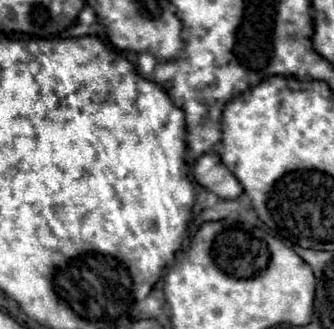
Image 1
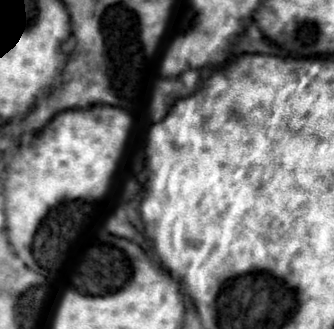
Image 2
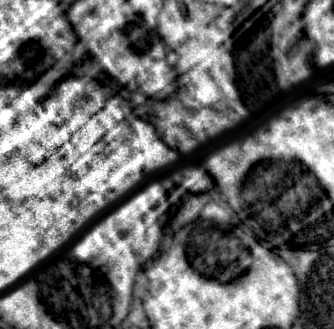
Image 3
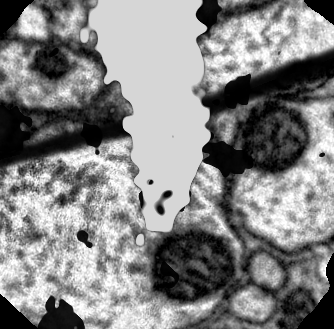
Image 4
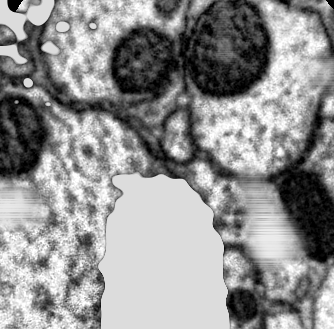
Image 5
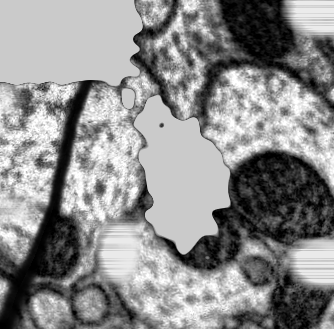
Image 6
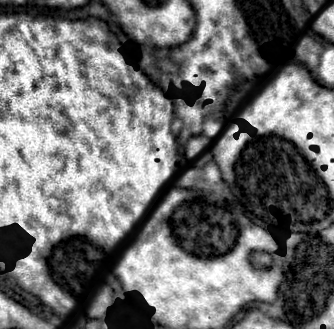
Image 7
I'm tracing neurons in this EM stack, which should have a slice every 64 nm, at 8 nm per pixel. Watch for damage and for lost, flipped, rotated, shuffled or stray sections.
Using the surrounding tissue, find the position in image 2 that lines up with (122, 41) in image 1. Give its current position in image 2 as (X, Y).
(215, 58)

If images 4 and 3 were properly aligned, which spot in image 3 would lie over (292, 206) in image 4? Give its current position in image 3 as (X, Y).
(191, 313)

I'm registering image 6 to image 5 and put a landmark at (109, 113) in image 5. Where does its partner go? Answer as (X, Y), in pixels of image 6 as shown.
(135, 208)

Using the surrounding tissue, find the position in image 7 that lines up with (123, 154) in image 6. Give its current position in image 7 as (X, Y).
(140, 172)

